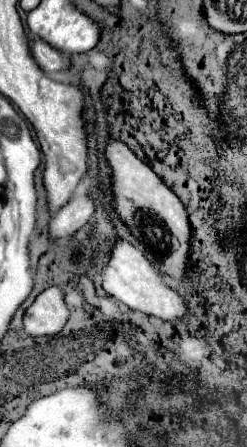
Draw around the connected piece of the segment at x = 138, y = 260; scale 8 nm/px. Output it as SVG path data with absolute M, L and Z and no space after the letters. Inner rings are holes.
M121 237L111 239L109 259L107 259L107 265L103 265L99 269L99 275L101 275L101 287L107 291L107 295L123 301L131 309L139 309L143 313L149 313L149 315L165 319L165 321L181 319L187 315L185 301L167 283L161 281L159 273L155 271L153 263L147 259L147 255Z

